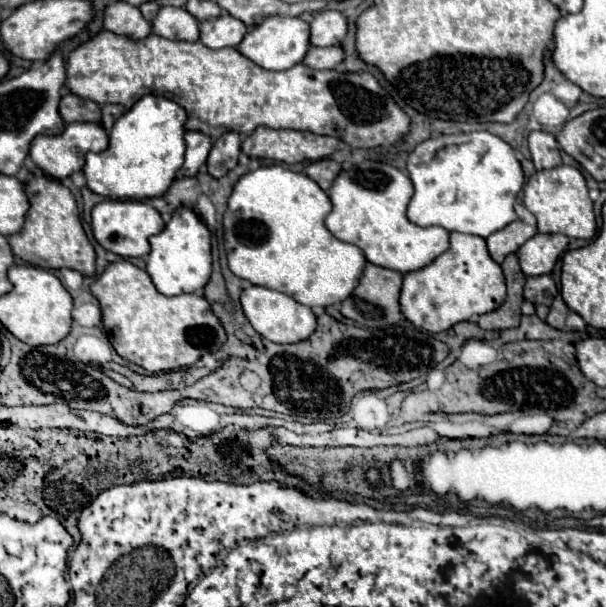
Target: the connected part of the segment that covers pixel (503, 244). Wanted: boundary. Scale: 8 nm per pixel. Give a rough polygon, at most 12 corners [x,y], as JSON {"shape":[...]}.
{"shape":[[518,200],[518,218],[486,238],[500,264],[536,230],[536,218]]}

